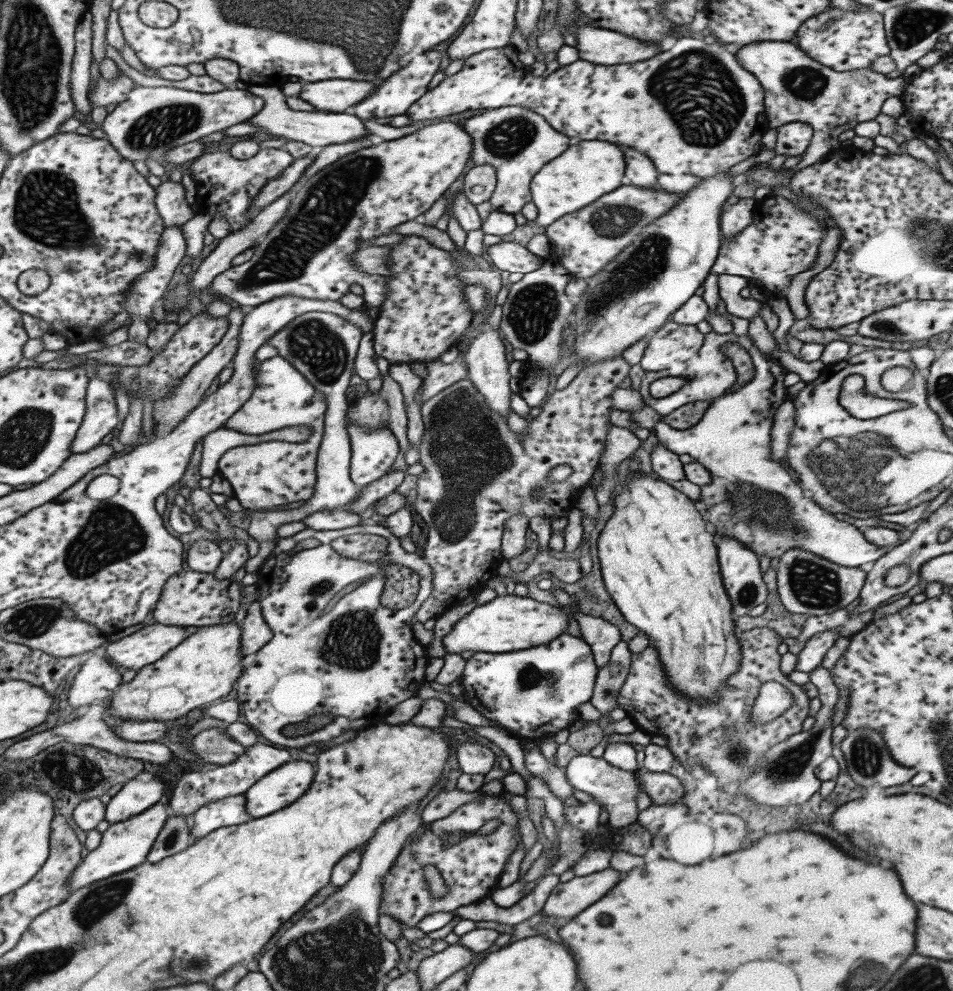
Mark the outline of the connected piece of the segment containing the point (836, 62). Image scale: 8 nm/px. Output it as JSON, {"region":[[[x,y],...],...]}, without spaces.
{"region":[[[861,6],[859,12],[843,12],[831,9],[815,15],[796,28],[794,37],[790,40],[799,47],[811,60],[832,68],[837,72],[867,68],[875,58],[888,54],[888,46],[882,15]]]}

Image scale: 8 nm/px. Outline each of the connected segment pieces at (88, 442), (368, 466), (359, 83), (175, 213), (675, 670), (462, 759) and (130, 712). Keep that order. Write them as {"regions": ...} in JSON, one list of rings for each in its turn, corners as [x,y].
{"regions":[[[[89,378],[85,390],[85,413],[81,420],[81,425],[76,432],[75,438],[70,446],[70,455],[76,455],[82,452],[87,452],[90,448],[97,446],[102,442],[102,438],[113,431],[117,426],[120,418],[117,417],[117,408],[115,408],[114,392],[107,381],[94,378]]],[[[346,424],[351,448],[351,480],[357,488],[379,480],[399,452],[395,437],[387,428],[365,433],[357,424]]],[[[329,79],[305,83],[299,89],[299,98],[317,111],[340,113],[366,97],[376,81]]],[[[162,179],[154,191],[154,205],[165,227],[181,226],[196,214],[185,201],[181,183]]],[[[631,474],[631,476],[627,476],[627,480],[624,481],[624,488],[612,494],[612,499],[612,514],[605,522],[603,528],[599,530],[596,538],[597,558],[599,560],[600,572],[606,591],[609,593],[611,600],[614,602],[619,612],[624,616],[624,619],[639,630],[641,634],[648,636],[650,642],[649,646],[653,647],[658,652],[659,660],[666,674],[666,679],[674,688],[674,691],[690,699],[710,701],[718,695],[718,688],[722,685],[722,682],[727,676],[736,671],[740,659],[740,646],[733,632],[735,622],[734,619],[730,617],[731,605],[729,604],[728,596],[721,582],[715,536],[710,527],[708,527],[707,522],[701,519],[701,514],[695,509],[695,506],[691,503],[689,498],[661,479],[653,480],[653,478],[645,474]]],[[[462,741],[455,752],[459,770],[465,774],[485,775],[495,765],[493,751],[476,742]]],[[[234,622],[228,623],[197,627],[196,632],[185,637],[159,660],[146,664],[139,671],[136,671],[131,681],[121,682],[115,692],[108,698],[109,705],[107,709],[111,715],[125,720],[163,720],[169,722],[185,716],[190,710],[209,705],[211,700],[229,694],[231,684],[242,675],[246,659],[241,654],[241,628]]]]}

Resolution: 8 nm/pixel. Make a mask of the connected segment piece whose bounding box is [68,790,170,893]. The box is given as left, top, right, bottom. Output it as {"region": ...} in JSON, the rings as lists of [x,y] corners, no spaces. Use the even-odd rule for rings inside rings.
{"region":[[[164,790],[160,799],[147,810],[127,820],[122,820],[120,823],[110,824],[107,830],[101,833],[99,845],[93,851],[88,852],[87,856],[73,869],[70,880],[68,880],[69,892],[75,892],[75,890],[79,890],[86,884],[94,883],[96,880],[103,880],[108,876],[121,874],[142,864],[151,846],[155,843],[157,834],[166,823],[169,811],[167,800],[169,800],[169,797],[170,794],[167,794],[167,790]]]}

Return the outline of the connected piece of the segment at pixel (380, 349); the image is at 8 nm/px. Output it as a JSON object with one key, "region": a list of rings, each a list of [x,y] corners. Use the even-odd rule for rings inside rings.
{"region":[[[405,235],[398,243],[390,245],[388,252],[388,279],[383,302],[378,305],[376,317],[372,322],[372,346],[378,358],[391,363],[426,364],[439,360],[441,354],[457,344],[460,336],[469,326],[474,312],[465,296],[466,284],[459,280],[457,273],[460,264],[449,251],[437,248],[423,237]]]}

